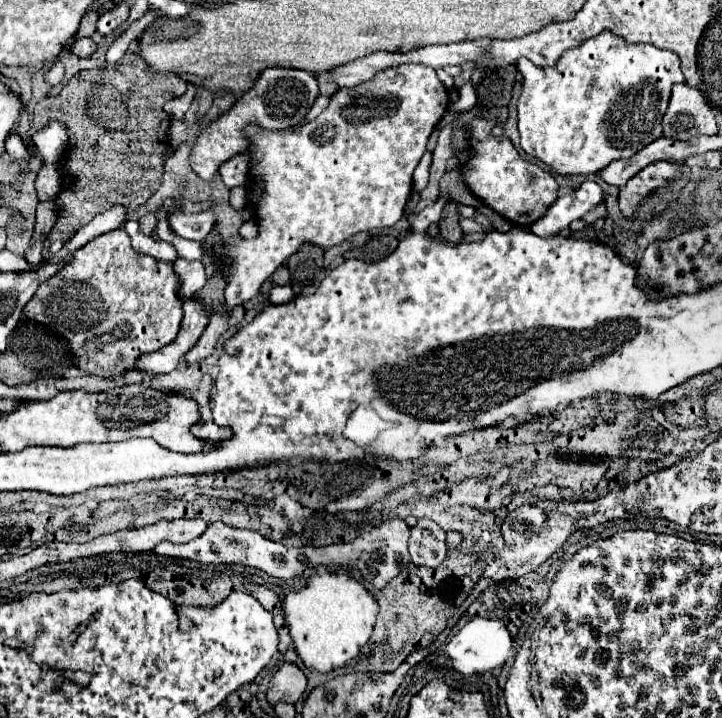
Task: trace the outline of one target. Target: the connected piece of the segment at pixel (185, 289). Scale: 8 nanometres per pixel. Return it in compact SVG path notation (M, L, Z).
M179 257L173 265L175 265L175 269L177 269L179 277L181 277L179 295L181 295L183 299L193 297L193 295L205 285L205 281L207 281L203 263L199 263L199 261L189 261L189 259Z

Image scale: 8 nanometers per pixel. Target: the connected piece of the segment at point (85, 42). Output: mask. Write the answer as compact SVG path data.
M83 37L83 39L77 39L73 45L71 45L71 51L79 57L91 57L93 51L97 49L95 41L91 37Z

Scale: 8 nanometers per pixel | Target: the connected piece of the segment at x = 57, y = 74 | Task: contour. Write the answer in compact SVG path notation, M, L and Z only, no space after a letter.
M57 61L57 63L47 71L45 81L47 81L49 85L59 85L59 83L61 83L61 79L63 79L63 75L65 75L65 67L63 67L63 63L61 63L61 61Z

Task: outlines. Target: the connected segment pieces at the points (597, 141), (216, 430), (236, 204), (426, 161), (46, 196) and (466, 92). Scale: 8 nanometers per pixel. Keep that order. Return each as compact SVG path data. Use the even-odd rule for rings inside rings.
M613 31L587 39L575 51L567 51L555 67L535 67L529 59L519 59L517 69L523 75L523 87L517 101L521 147L535 159L541 159L555 173L561 175L589 175L599 173L615 159L627 159L645 145L659 139L661 119L667 109L667 91L673 83L683 83L679 57L655 45L627 43Z
M199 421L195 427L193 427L193 435L195 437L201 437L205 441L225 441L229 437L233 437L233 431L229 427L219 427L215 423L205 423L205 421Z
M239 186L238 188L232 189L232 194L230 194L230 203L235 209L242 209L246 205L246 189L244 186Z
M427 151L427 153L423 155L423 159L419 161L419 165L417 165L417 169L415 169L415 175L413 175L413 189L415 189L415 191L425 189L425 185L429 183L431 163L433 163L433 155Z
M43 165L41 171L37 173L37 179L35 179L35 189L37 189L39 201L55 199L59 185L61 185L59 165Z
M465 83L461 89L459 89L459 99L455 103L451 103L451 111L455 113L461 113L461 111L469 111L473 105L475 105L477 97L475 97L475 89L473 89L473 83Z

